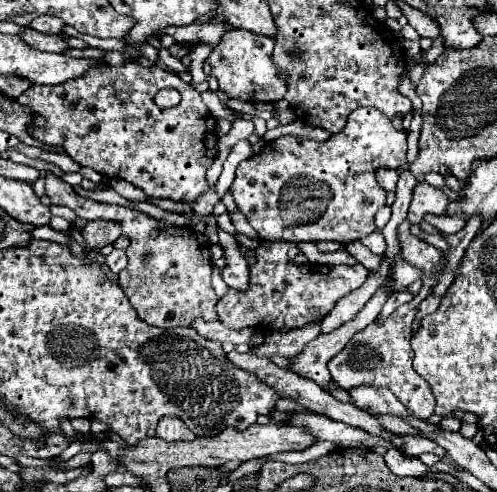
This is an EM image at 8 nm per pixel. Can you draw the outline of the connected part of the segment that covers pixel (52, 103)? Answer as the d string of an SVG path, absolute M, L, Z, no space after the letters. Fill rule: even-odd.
M139 64L125 66L109 66L101 68L101 72L89 72L89 76L81 76L81 80L69 80L69 84L45 86L32 84L17 100L21 104L29 104L37 116L45 118L41 128L33 130L33 138L45 144L61 146L79 166L93 168L105 178L121 178L137 188L141 188L147 196L165 198L175 202L191 202L193 212L199 216L213 214L215 204L221 200L215 186L207 182L207 168L213 164L217 154L217 126L211 116L211 134L209 134L209 110L203 104L197 90L191 84L185 84L177 74L171 74L159 66L143 68ZM161 88L175 88L181 92L183 100L175 108L159 108L153 102L153 96ZM95 92L105 92L95 102Z

